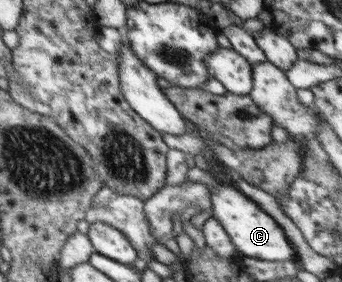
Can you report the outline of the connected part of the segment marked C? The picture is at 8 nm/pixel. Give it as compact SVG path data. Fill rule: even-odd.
M198 167L186 172L186 182L211 185L210 199L213 218L217 219L226 230L235 249L241 251L246 257L263 259L264 261L296 260L295 249L284 230L274 221L273 217L262 211L256 202L244 196L235 184L214 183L214 179Z

